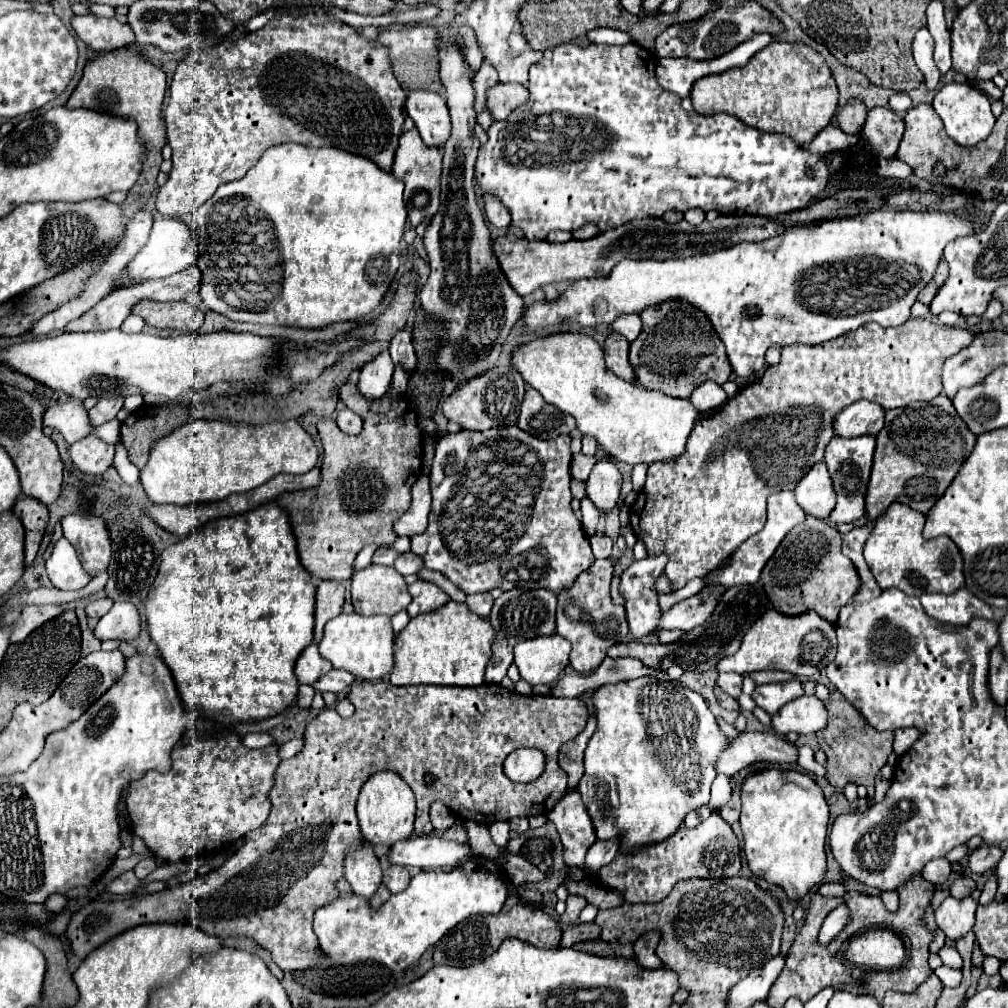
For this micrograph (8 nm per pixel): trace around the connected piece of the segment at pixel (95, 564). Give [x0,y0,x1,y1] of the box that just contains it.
[62,514,112,578]

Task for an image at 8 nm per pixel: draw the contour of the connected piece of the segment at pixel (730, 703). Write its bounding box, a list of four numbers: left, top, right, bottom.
[716,686,740,710]

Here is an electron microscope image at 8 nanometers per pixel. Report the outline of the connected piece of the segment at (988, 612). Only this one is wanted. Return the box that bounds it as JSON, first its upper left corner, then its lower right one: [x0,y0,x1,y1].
[920,588,992,626]

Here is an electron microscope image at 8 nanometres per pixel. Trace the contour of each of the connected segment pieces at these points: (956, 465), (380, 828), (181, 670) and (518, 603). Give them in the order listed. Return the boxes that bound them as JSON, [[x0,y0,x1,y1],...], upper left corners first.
[[866,394,976,518],[356,772,416,846],[146,502,316,722],[486,588,556,684]]

